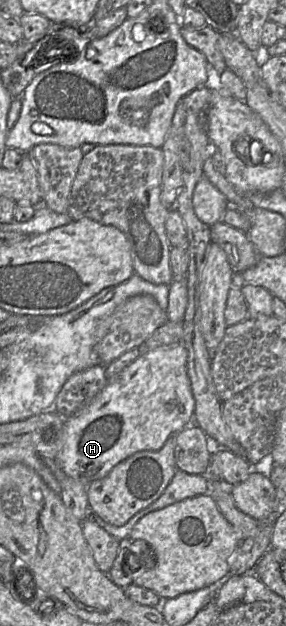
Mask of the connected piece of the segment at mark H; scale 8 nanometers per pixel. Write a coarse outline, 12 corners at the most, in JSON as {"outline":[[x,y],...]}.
{"outline":[[182,343],[144,350],[68,417],[86,485],[194,421]]}

